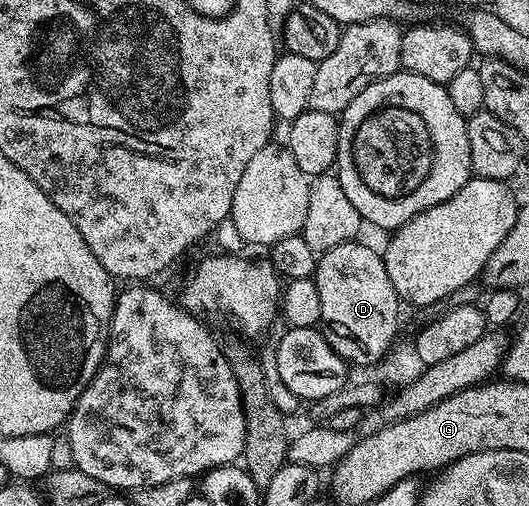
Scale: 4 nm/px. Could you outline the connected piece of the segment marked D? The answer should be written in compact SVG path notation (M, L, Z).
M355 239L348 243L340 243L340 247L332 247L327 253L318 257L318 266L314 269L316 291L320 291L320 325L326 334L326 342L351 366L374 365L384 357L399 336L398 331L398 292L392 287L392 279L388 279L388 267L384 267L382 253L370 245L361 245Z

